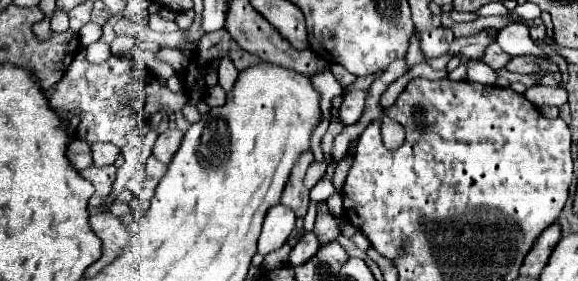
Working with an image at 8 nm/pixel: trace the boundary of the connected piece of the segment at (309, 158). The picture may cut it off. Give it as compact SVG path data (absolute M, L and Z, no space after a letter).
M312 151L302 153L298 165L294 165L294 169L292 169L290 181L286 183L286 189L284 189L282 201L280 201L282 205L290 207L298 219L304 219L306 209L308 209L308 201L310 201L310 197L308 197L310 189L304 185L304 175L306 175L306 169L310 167L312 161L314 161Z

